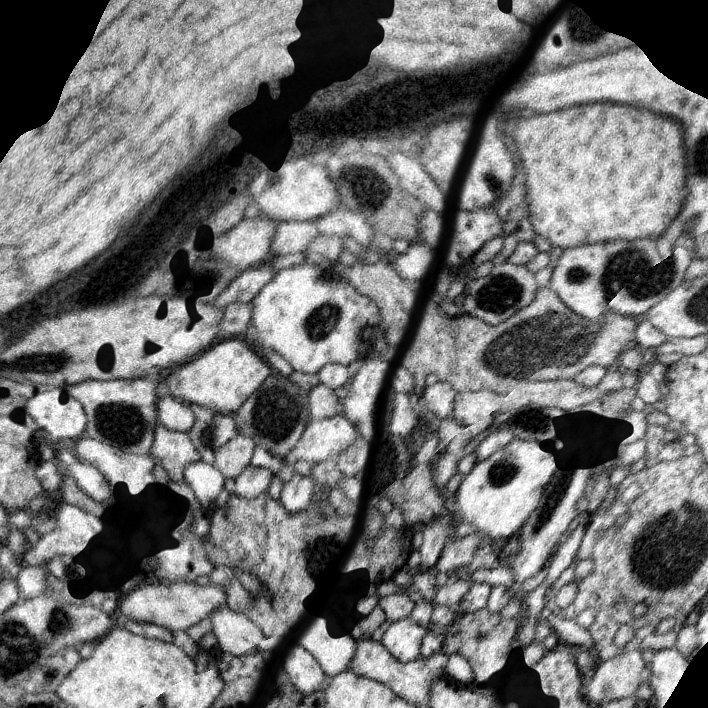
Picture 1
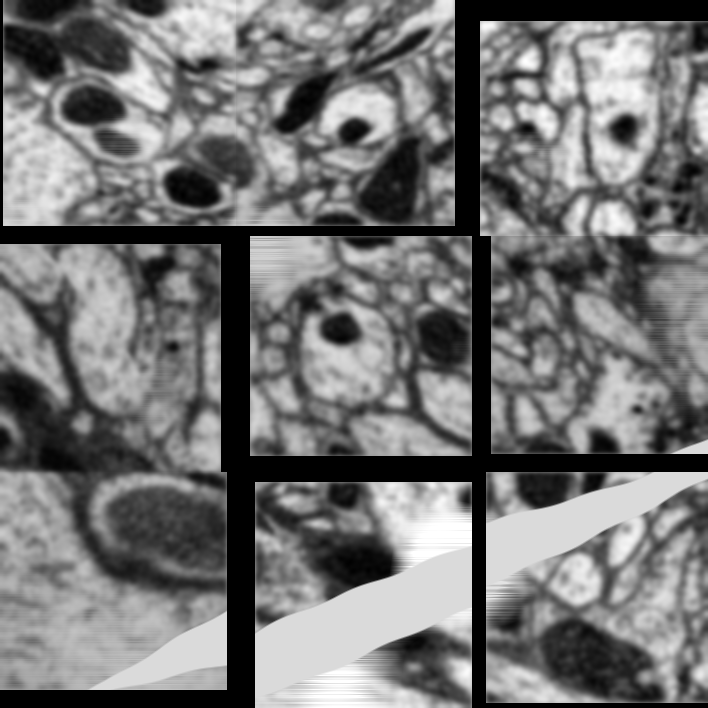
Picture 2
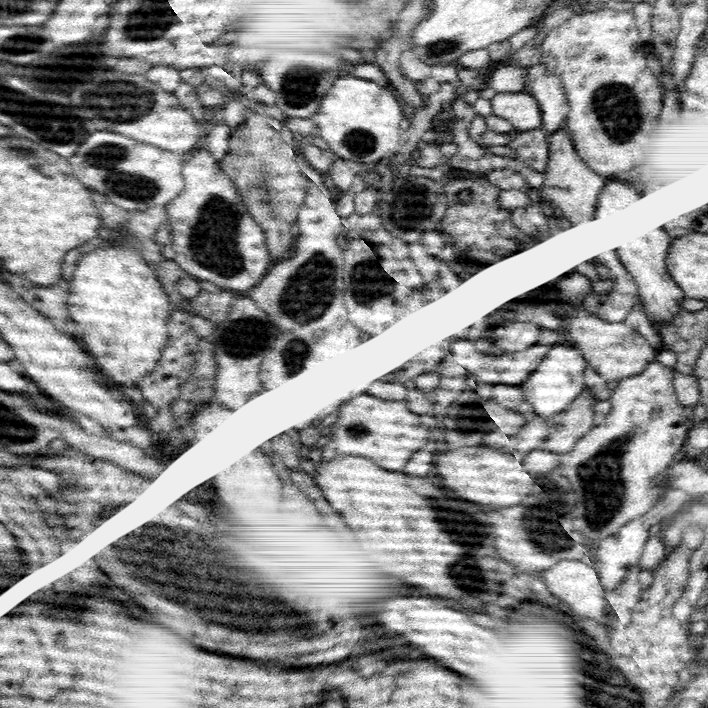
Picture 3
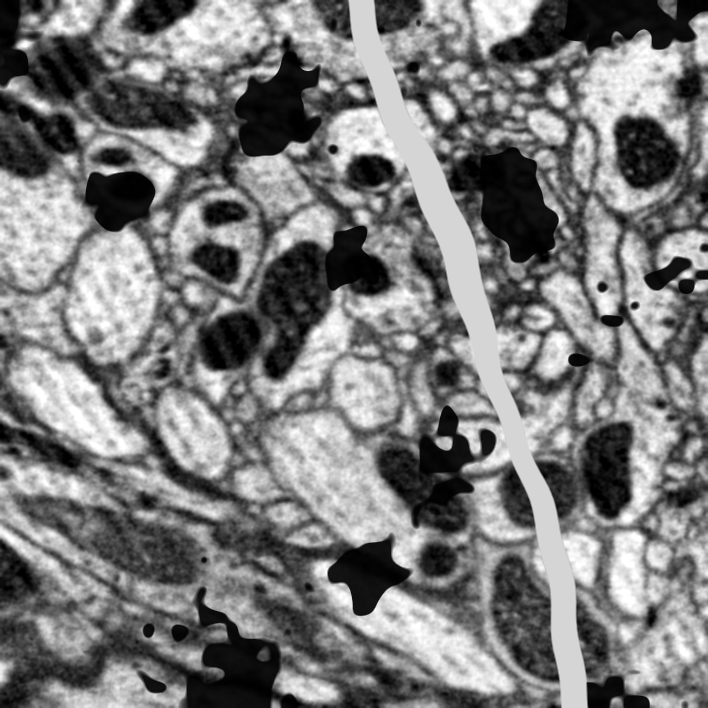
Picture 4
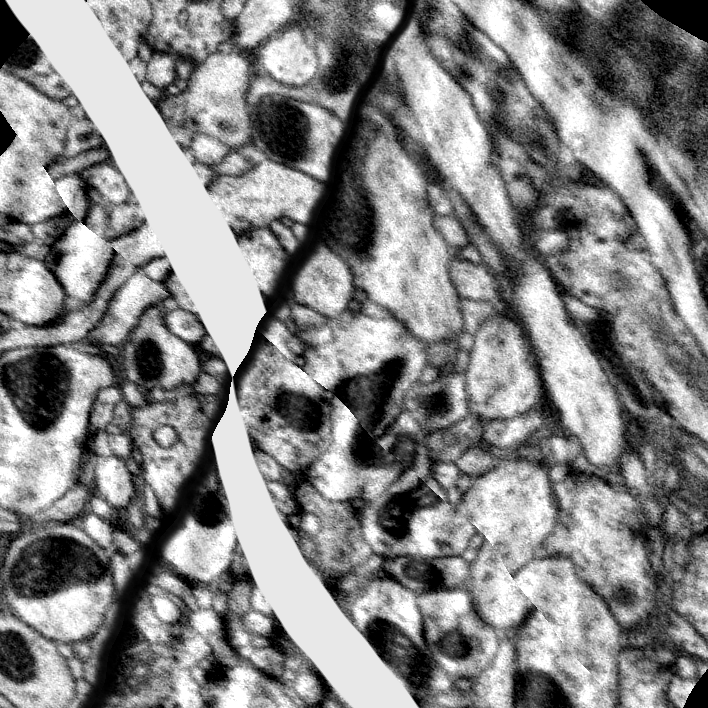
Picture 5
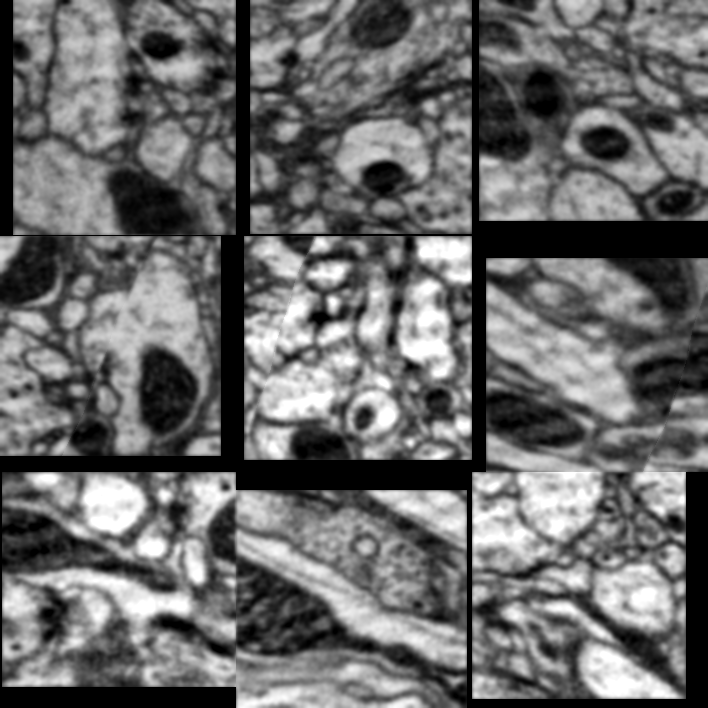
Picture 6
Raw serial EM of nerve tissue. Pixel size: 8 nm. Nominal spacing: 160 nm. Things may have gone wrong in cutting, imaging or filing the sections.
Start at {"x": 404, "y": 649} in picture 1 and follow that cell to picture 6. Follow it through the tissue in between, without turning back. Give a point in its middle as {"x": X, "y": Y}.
{"x": 51, "y": 362}

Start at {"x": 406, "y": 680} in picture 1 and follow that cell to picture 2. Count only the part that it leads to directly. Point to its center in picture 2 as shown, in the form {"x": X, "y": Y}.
{"x": 569, "y": 158}

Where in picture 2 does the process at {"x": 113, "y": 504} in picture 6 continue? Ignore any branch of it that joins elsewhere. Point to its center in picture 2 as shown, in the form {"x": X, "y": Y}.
{"x": 578, "y": 579}

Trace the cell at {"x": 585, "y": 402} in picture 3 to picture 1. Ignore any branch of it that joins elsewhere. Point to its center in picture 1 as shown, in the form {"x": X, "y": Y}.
{"x": 172, "y": 450}

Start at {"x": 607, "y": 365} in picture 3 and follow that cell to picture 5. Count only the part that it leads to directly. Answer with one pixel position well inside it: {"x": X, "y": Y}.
{"x": 158, "y": 357}

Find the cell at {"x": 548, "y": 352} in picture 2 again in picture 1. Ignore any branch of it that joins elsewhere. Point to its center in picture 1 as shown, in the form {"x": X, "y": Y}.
{"x": 205, "y": 483}

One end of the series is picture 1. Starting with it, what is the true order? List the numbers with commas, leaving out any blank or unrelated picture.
1, 2, 3, 4, 5, 6

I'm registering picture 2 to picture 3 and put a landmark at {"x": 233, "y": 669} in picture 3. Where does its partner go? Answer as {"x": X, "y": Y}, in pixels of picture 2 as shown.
{"x": 184, "y": 608}

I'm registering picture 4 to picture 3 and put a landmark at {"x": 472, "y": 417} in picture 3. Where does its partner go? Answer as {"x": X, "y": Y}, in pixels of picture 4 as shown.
{"x": 443, "y": 385}

